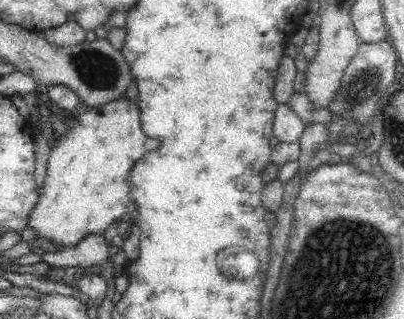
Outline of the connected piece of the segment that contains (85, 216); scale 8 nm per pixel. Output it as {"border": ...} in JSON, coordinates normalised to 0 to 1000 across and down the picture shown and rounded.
{"border":[[[300,298],[250,323],[248,332],[215,342],[188,367],[188,386],[171,420],[161,420],[136,448],[116,508],[116,545],[106,589],[99,589],[94,630],[74,671],[72,715],[87,721],[92,746],[126,759],[136,777],[186,771],[220,734],[255,737],[270,708],[282,708],[287,690],[314,665],[322,618],[322,539],[334,511],[364,473],[384,470],[396,455],[399,429],[364,423],[351,408],[342,329],[322,323]]]}

